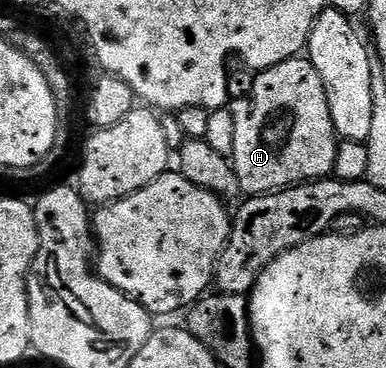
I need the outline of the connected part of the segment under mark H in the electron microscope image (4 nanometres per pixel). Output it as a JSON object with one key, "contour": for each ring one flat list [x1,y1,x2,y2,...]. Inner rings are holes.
{"contour":[[309,57,289,58,272,68,255,73,253,77,250,95,247,98,235,97,235,102,232,102,236,120,236,148,232,161,241,193,246,196,272,194,288,186,331,177,340,139,334,132,332,112,328,112,328,96,324,92,320,72,316,72]]}

